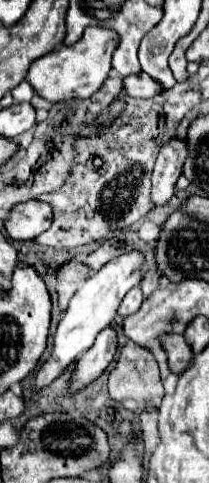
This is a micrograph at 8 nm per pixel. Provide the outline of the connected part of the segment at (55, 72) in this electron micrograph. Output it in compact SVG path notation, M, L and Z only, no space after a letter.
M87 27L83 37L73 45L61 45L59 49L31 61L27 71L27 81L33 87L33 91L51 101L67 101L67 99L87 99L91 97L103 81L109 77L111 71L111 55L117 47L115 31L109 31L105 27Z

